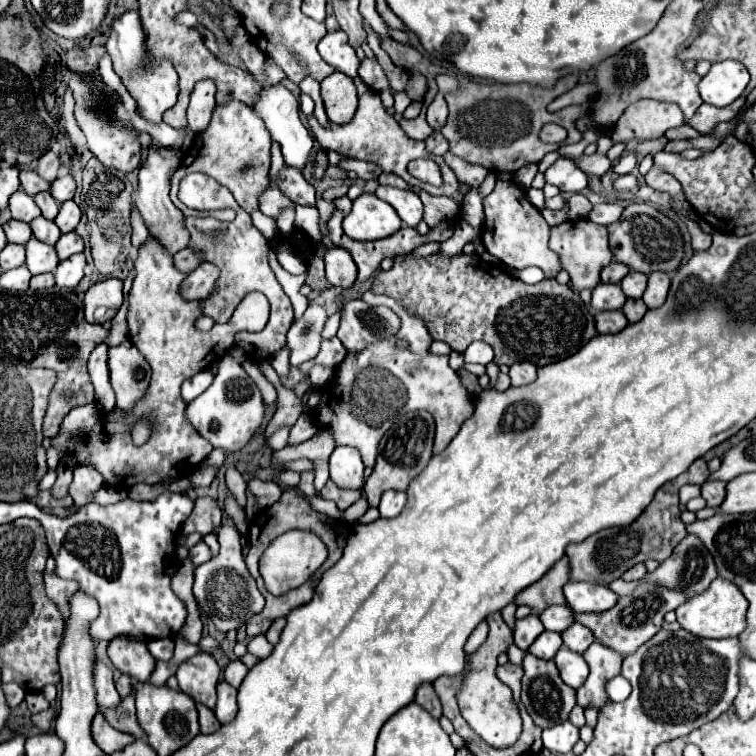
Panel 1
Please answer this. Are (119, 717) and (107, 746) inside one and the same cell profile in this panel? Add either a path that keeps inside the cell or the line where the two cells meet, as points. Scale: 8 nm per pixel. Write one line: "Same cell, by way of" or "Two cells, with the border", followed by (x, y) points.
Two cells, with the border (98, 712), (105, 716), (111, 727), (123, 733), (130, 733), (136, 739)

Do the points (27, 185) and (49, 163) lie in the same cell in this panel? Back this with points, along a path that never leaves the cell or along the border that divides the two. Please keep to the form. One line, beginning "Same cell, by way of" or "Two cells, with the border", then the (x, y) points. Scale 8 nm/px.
Two cells, with the border (34, 168), (36, 172), (43, 179), (45, 179), (45, 181), (48, 181), (51, 184)

